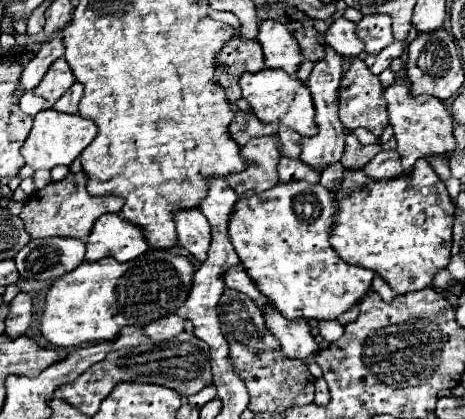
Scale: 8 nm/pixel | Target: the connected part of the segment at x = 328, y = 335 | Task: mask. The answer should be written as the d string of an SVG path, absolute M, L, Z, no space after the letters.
M336 319L328 321L328 323L324 323L324 321L318 323L318 333L320 333L320 337L324 341L336 341L336 339L340 339L342 331L344 331L344 327Z

